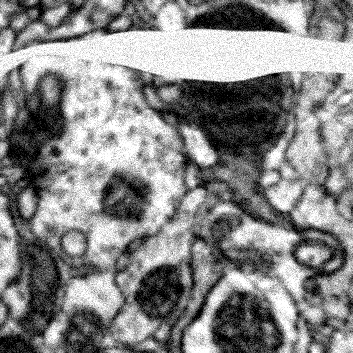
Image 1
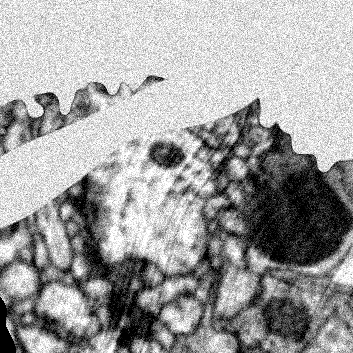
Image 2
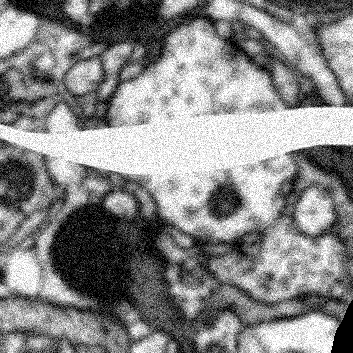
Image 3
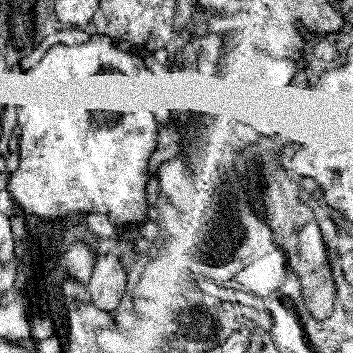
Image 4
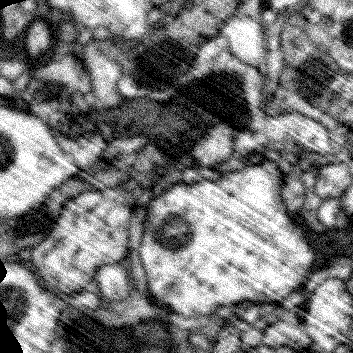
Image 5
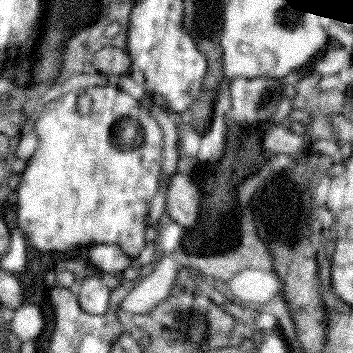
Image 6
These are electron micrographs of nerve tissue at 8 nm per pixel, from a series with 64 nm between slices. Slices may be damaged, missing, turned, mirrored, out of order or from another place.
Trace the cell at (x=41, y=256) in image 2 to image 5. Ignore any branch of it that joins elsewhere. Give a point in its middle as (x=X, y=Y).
(x=251, y=339)

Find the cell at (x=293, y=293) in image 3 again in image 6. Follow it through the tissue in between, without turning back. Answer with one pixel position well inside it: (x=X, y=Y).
(x=165, y=60)

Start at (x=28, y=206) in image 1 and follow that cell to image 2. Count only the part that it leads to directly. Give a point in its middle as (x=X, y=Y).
(x=51, y=120)

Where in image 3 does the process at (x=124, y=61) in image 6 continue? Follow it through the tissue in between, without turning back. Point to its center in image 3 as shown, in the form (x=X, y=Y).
(x=313, y=212)

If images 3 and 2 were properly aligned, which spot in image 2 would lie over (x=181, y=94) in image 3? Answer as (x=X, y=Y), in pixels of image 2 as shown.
(x=146, y=216)

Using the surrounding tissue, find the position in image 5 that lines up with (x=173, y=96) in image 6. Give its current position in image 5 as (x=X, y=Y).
(x=118, y=213)

